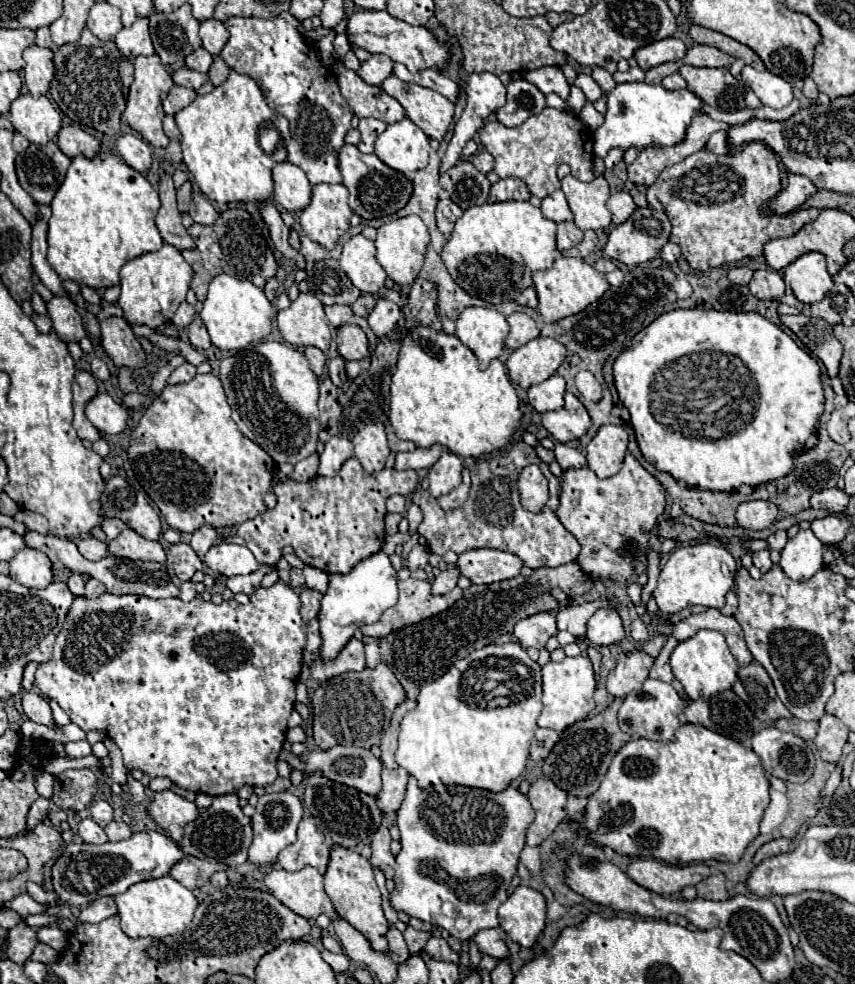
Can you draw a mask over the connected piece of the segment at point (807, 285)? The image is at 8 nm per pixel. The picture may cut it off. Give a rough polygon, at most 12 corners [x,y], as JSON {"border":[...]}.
{"border":[[804,253],[784,269],[784,283],[804,305],[834,285],[824,255]]}

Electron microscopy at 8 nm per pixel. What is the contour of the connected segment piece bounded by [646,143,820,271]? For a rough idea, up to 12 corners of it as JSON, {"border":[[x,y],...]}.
{"border":[[764,143],[706,149],[646,199],[696,271],[762,255],[818,209],[768,213],[780,193]]}

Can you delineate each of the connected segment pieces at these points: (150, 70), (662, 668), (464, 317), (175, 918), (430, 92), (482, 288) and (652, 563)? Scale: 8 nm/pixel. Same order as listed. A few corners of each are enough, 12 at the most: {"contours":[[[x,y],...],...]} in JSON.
{"contours":[[[136,57],[126,121],[168,147],[162,95],[174,85],[160,57]],[[668,637],[656,657],[650,677],[666,683],[674,681],[668,659],[678,641]],[[466,307],[456,337],[480,369],[500,357],[510,327],[488,307]],[[170,875],[114,901],[132,939],[180,935],[198,905]],[[396,75],[380,87],[430,139],[442,141],[452,101]],[[528,201],[474,205],[442,249],[492,305],[556,257],[556,223]],[[648,551],[648,585],[642,591],[646,603],[660,571],[660,551]]]}

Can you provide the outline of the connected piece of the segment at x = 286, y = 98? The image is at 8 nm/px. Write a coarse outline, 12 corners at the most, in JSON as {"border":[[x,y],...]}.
{"border":[[232,17],[220,53],[290,121],[288,161],[340,183],[352,109],[302,23]]}

